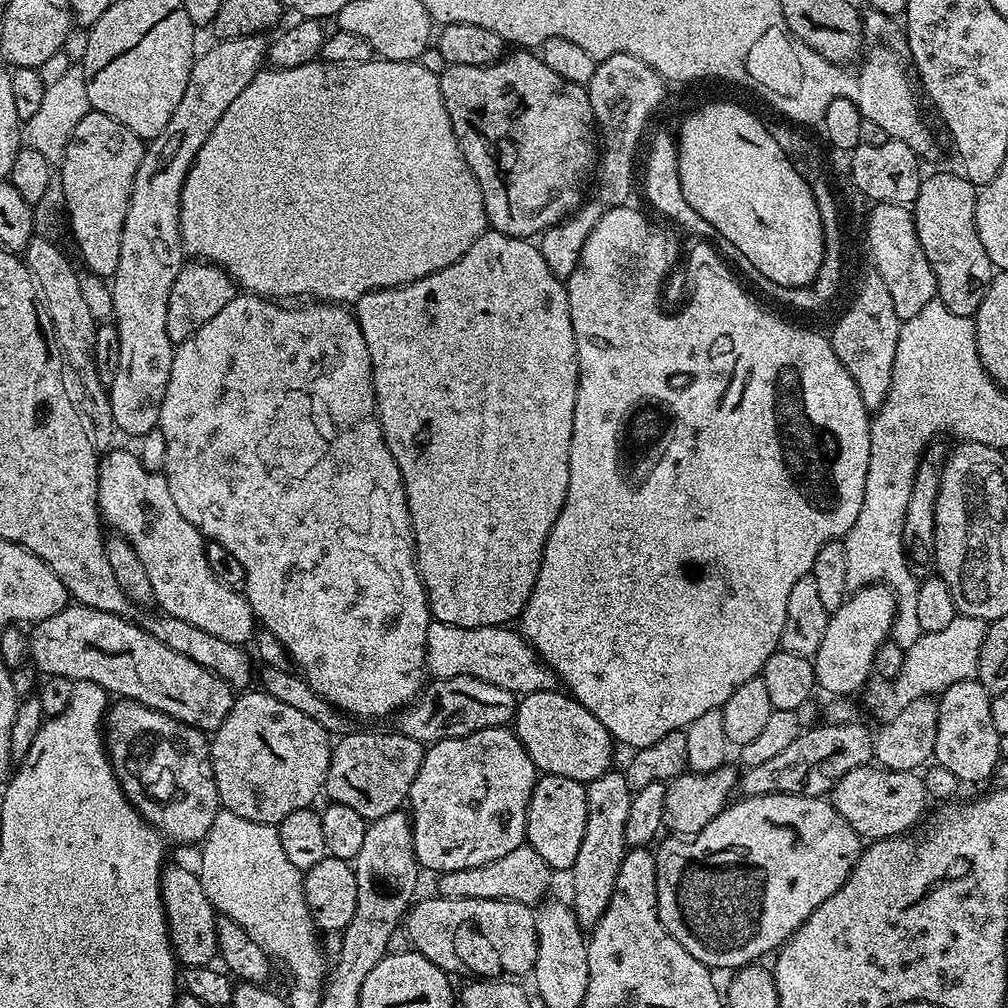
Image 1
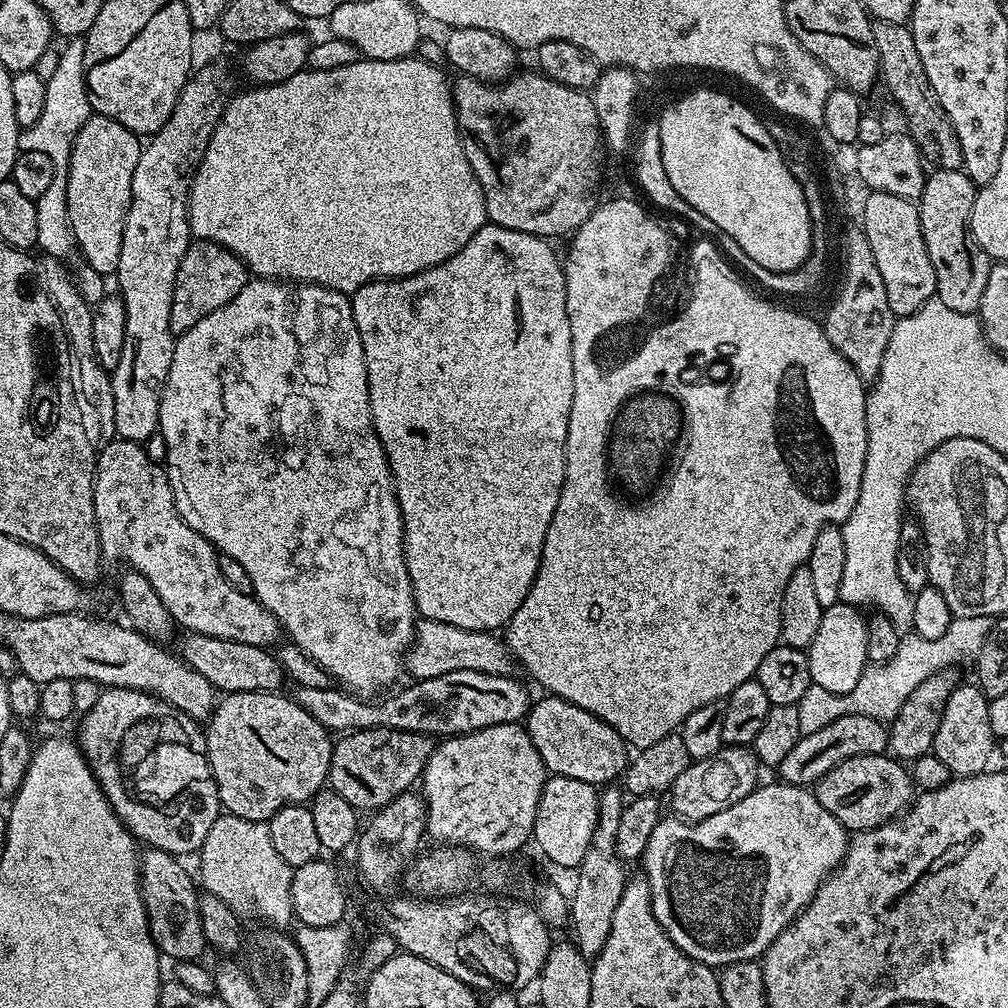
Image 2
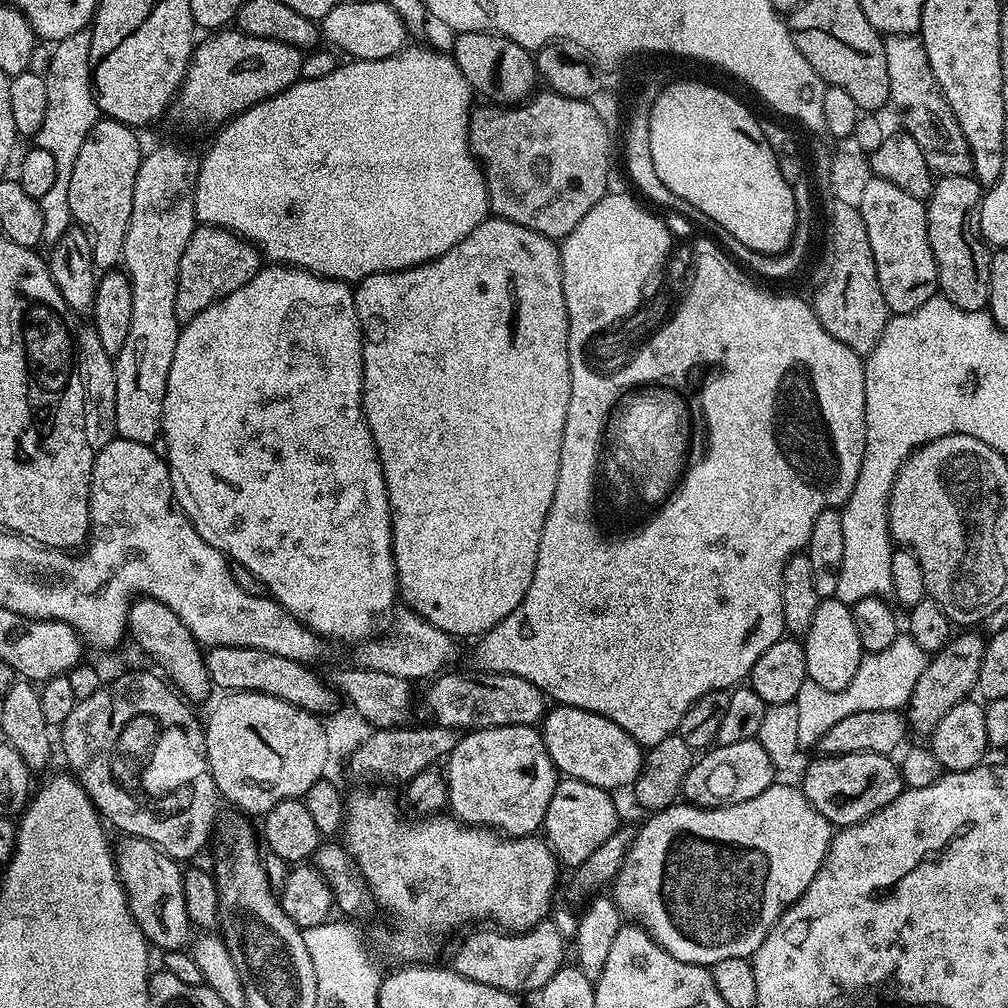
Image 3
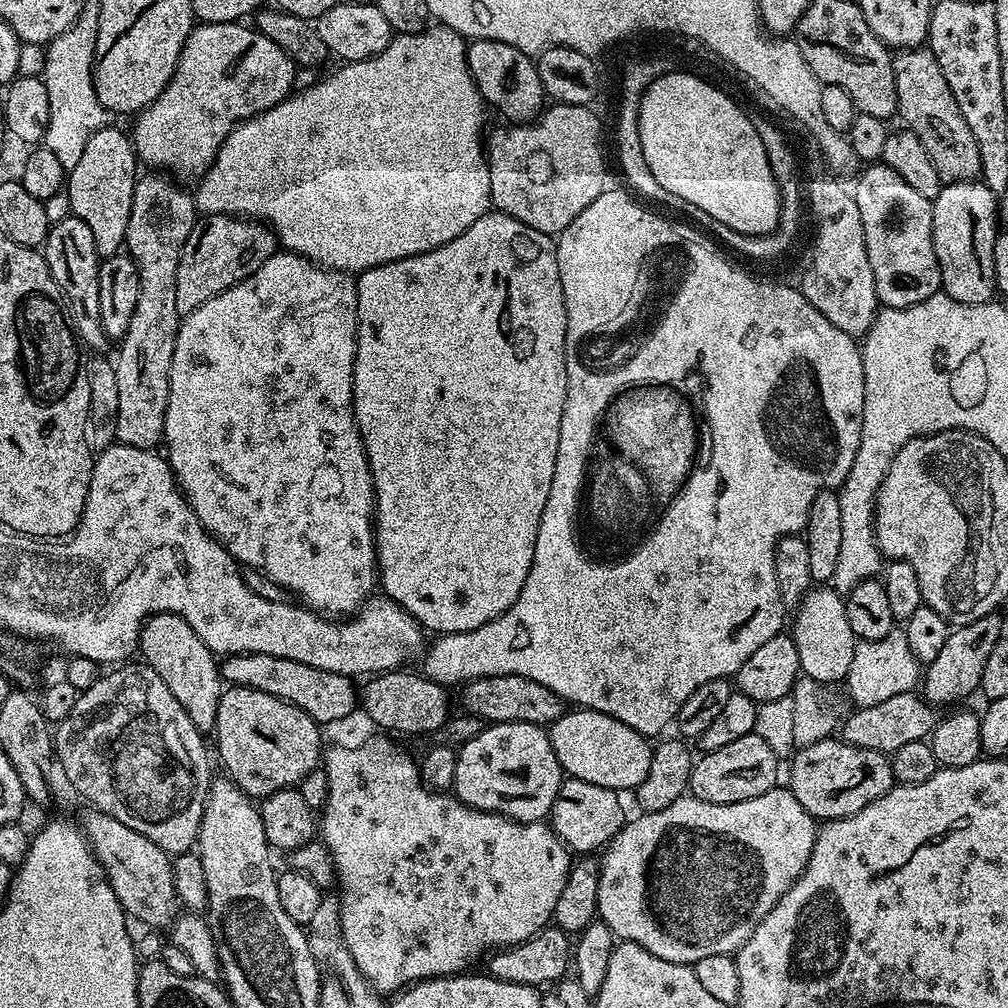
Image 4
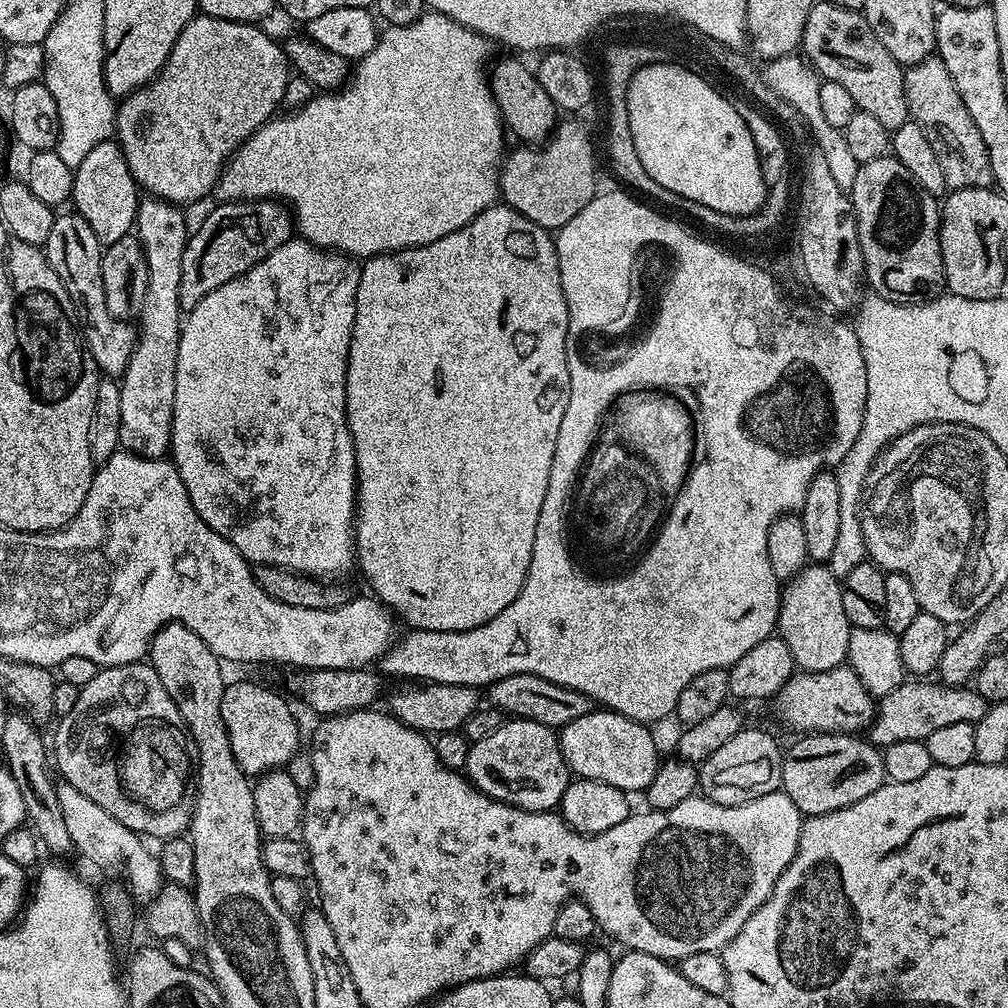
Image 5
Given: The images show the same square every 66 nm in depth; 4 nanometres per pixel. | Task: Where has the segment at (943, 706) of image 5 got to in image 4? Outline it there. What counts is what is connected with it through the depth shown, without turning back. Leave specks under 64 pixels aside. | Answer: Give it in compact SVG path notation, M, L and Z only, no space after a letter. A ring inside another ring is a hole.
M915 691L894 694L894 698L886 698L886 702L878 702L878 706L857 707L852 711L856 712L843 717L842 739L847 744L853 744L866 750L878 750L885 754L896 752L898 746L906 746L906 742L931 737L932 729L938 723L937 709L929 704L923 695Z

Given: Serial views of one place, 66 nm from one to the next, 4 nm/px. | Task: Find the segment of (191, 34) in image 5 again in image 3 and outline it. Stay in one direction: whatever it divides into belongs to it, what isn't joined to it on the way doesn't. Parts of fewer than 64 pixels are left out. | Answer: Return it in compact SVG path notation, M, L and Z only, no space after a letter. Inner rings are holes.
M220 30L212 36L209 40L204 40L195 45L194 51L192 53L191 61L188 65L188 73L184 75L184 83L181 84L178 93L178 104L180 100L180 116L188 124L216 124L215 126L223 125L225 122L232 119L232 117L237 116L239 112L245 112L250 106L254 106L258 102L267 100L270 96L276 96L282 90L286 90L295 84L297 80L301 79L302 72L300 72L300 67L303 66L304 60L302 57L301 49L290 46L286 42L278 42L277 40L267 40L266 38L258 38L257 36L250 35L249 32L243 30L235 30L236 32L228 32L232 30Z

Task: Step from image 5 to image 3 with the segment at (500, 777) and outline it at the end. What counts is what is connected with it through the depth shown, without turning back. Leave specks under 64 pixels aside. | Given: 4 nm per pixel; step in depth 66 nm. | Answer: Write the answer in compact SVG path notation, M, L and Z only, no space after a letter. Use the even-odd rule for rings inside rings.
M498 726L477 728L461 735L458 746L446 757L448 803L451 815L462 824L474 824L493 829L505 837L531 836L544 827L546 810L556 789L558 773L544 745L539 727Z

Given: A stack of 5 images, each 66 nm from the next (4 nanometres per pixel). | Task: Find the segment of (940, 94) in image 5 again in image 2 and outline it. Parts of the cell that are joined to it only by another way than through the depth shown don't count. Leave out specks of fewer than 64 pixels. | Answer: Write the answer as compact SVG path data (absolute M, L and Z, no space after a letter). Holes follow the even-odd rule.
M881 20L874 27L874 42L878 46L882 82L892 91L893 98L904 111L904 116L908 119L906 131L918 146L920 155L936 168L960 168L962 146L958 146L958 134L954 134L954 126L946 110L942 110L942 102L938 102L938 94L934 94L930 78L926 78L922 58L914 47L911 27Z

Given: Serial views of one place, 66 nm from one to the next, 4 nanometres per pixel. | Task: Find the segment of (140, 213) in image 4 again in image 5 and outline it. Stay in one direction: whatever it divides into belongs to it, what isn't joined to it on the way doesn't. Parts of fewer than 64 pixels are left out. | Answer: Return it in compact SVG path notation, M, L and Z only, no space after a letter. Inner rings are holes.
M159 198L141 199L136 212L134 234L140 239L142 250L146 254L146 298L138 317L136 345L130 354L130 360L118 383L122 394L122 422L120 423L120 448L125 452L135 452L151 460L159 460L169 451L172 443L172 415L174 414L174 378L178 362L178 342L182 327L182 309L180 307L180 279L182 278L182 254L190 235L190 224L184 221L183 207L171 204L169 200Z

